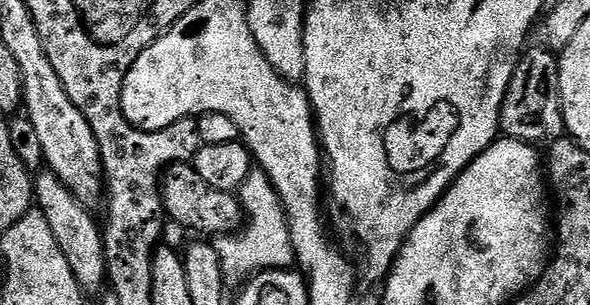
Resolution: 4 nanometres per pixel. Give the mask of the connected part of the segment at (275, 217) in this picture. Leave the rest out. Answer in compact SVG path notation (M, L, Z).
M252 169L237 192L243 205L245 222L240 230L220 235L213 245L223 263L223 278L246 280L266 269L287 269L295 263L295 250L287 228L287 214L277 197L275 187L262 169Z

